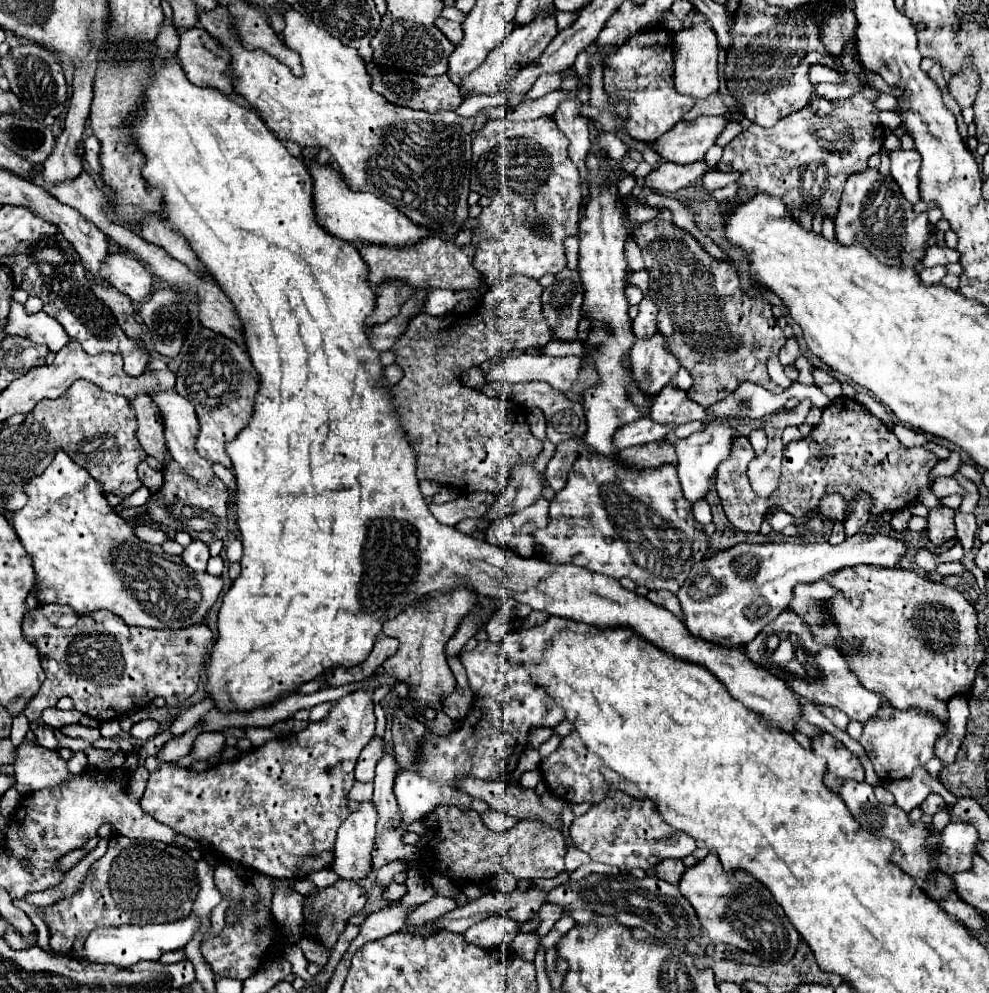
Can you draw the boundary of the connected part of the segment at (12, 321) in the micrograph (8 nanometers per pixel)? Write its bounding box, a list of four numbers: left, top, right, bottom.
[5,301,71,353]

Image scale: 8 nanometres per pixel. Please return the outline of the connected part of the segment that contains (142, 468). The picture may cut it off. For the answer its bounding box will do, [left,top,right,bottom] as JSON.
[139,461,163,491]

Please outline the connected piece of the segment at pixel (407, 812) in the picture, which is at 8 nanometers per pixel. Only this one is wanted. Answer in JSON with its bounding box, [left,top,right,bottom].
[395,616,595,823]

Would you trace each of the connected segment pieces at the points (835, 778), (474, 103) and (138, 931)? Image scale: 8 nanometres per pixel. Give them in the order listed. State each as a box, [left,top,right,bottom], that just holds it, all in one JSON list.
[[813,733,865,789],[457,91,510,116],[71,915,199,967]]

